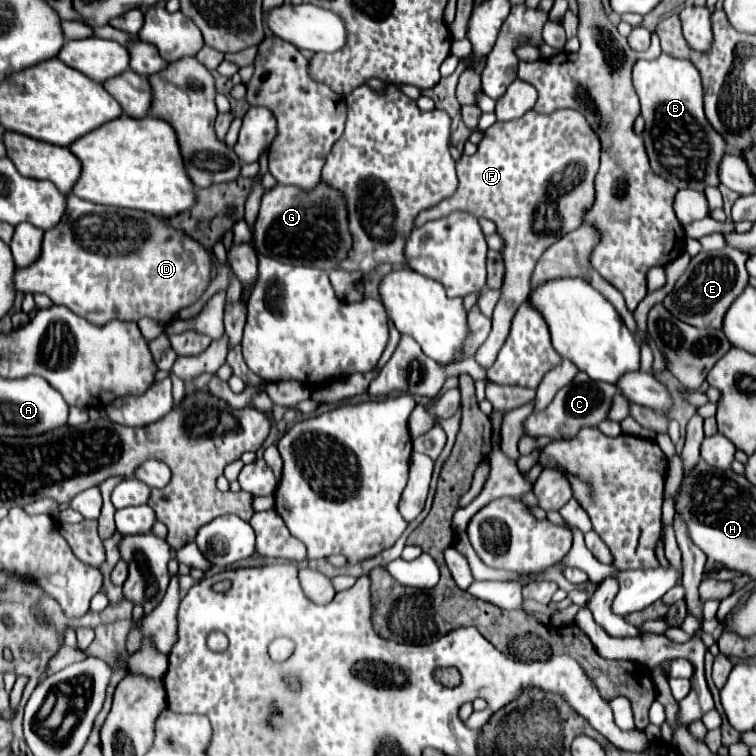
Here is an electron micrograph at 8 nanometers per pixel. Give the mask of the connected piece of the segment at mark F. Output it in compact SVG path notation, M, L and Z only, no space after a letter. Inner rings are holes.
M559 109L551 115L541 115L535 111L529 111L527 117L521 117L517 121L497 121L485 131L483 141L477 145L475 155L461 155L457 161L457 177L459 187L453 197L441 201L433 209L423 211L415 225L425 225L427 221L441 219L451 215L457 209L463 209L471 213L473 217L487 217L497 225L497 235L503 239L503 263L505 263L505 279L501 287L501 297L497 301L497 307L493 311L493 329L487 337L487 341L477 351L475 361L481 367L493 365L501 345L505 343L509 335L509 327L513 321L515 311L519 305L523 305L531 293L531 273L535 263L539 261L541 253L553 245L553 241L559 241L565 233L575 231L581 227L581 221L585 213L593 207L595 201L595 175L599 169L599 155L601 155L601 141L597 133L591 129L587 119L575 111L575 109Z

